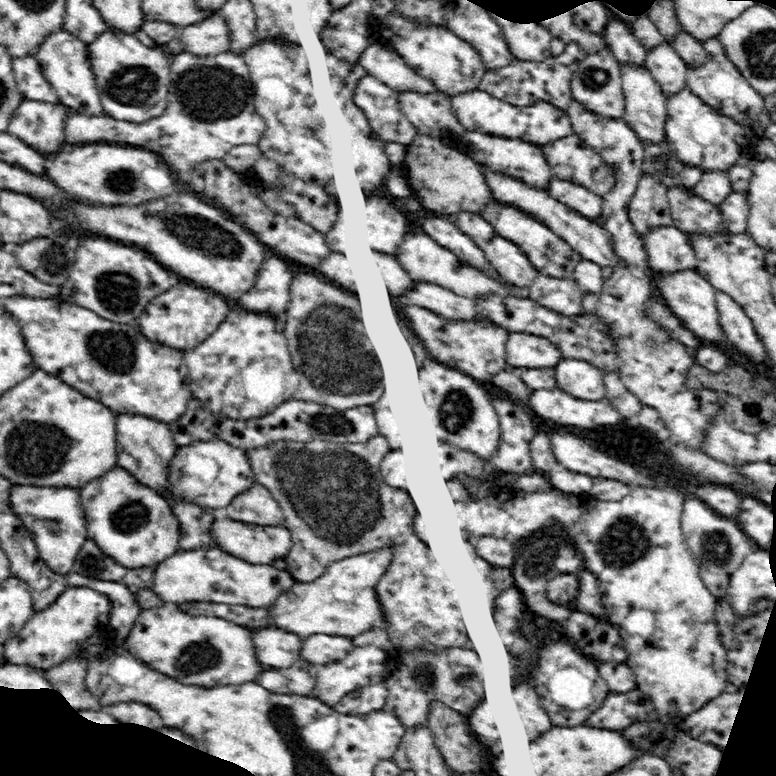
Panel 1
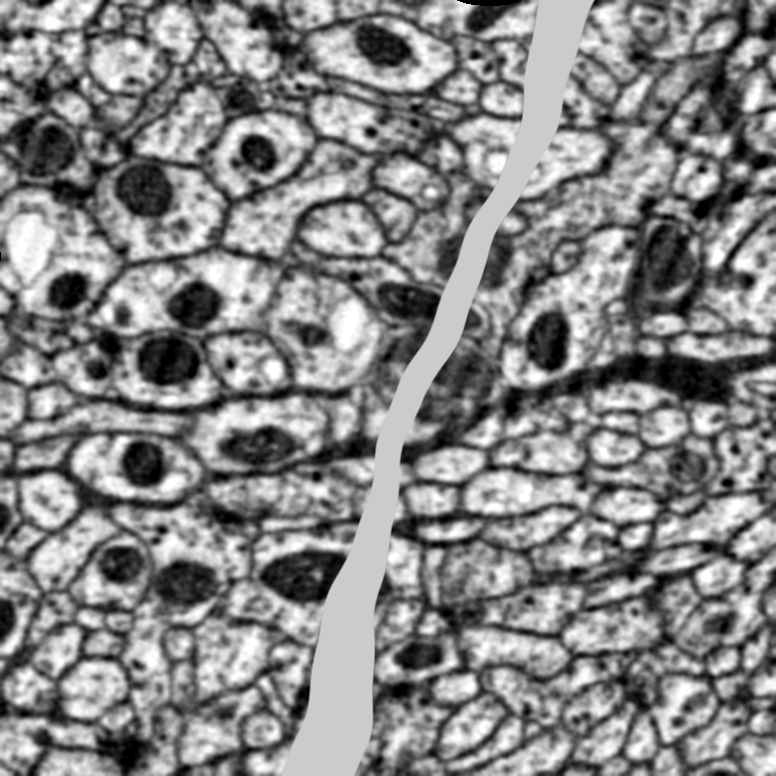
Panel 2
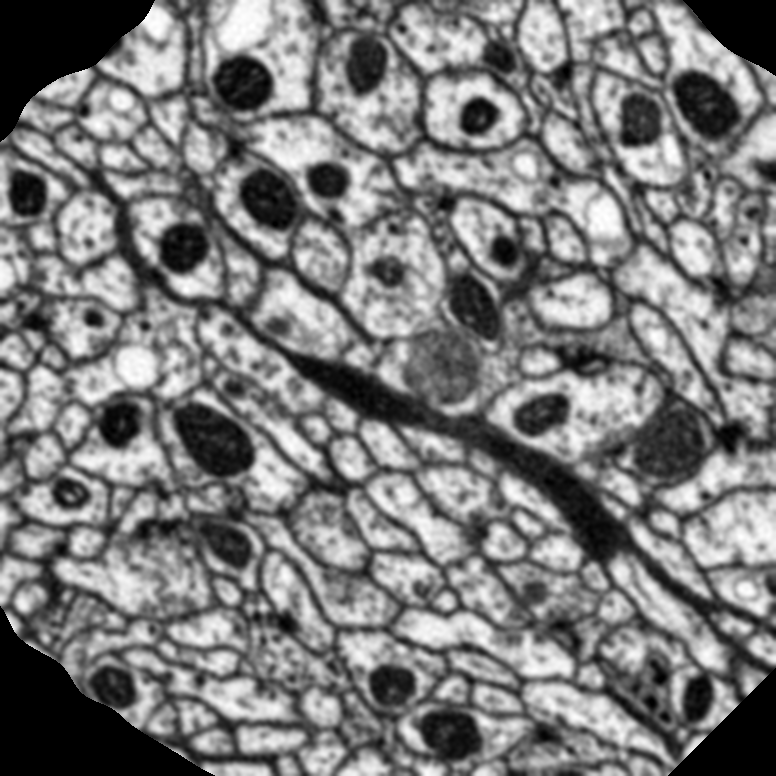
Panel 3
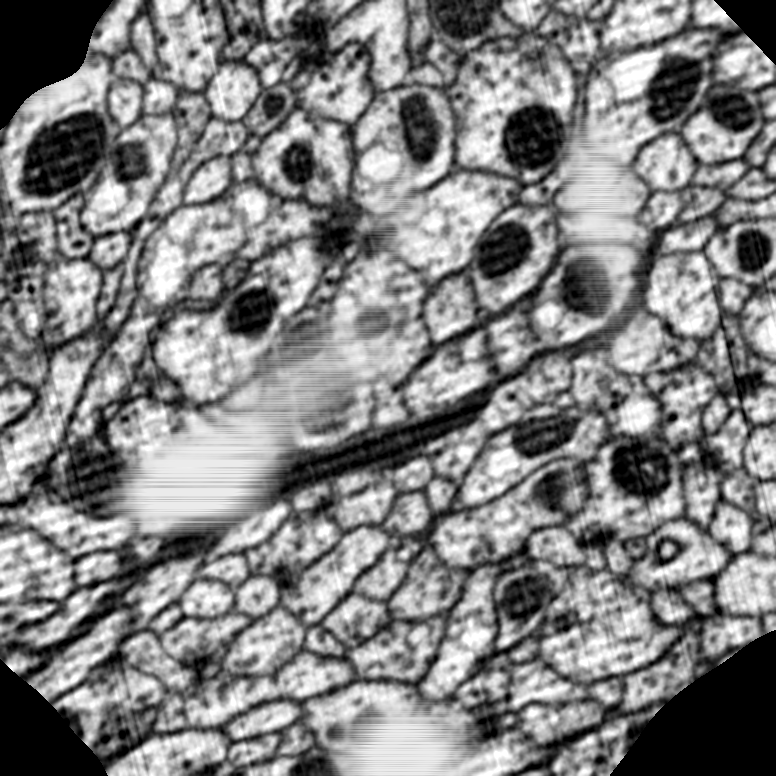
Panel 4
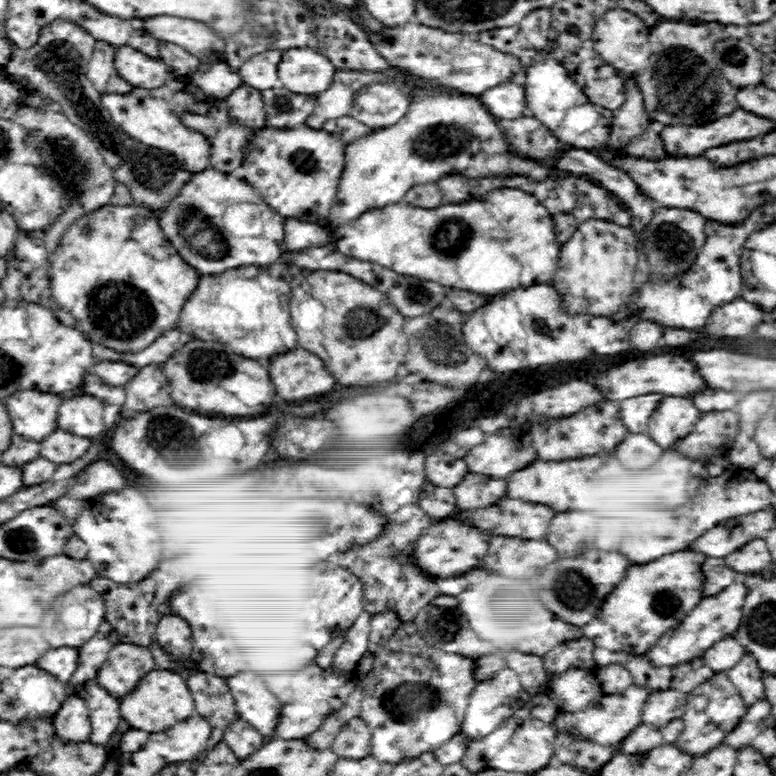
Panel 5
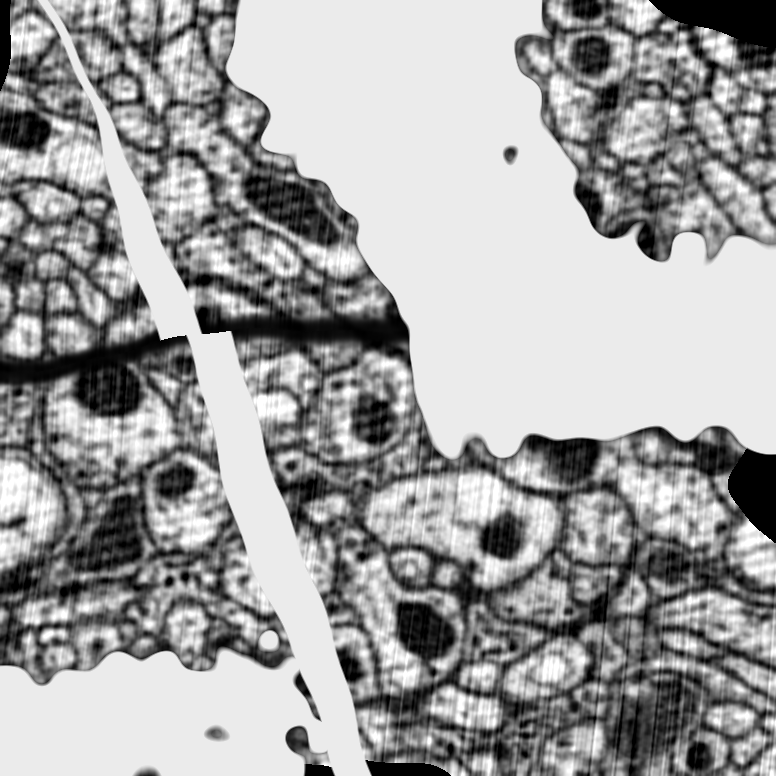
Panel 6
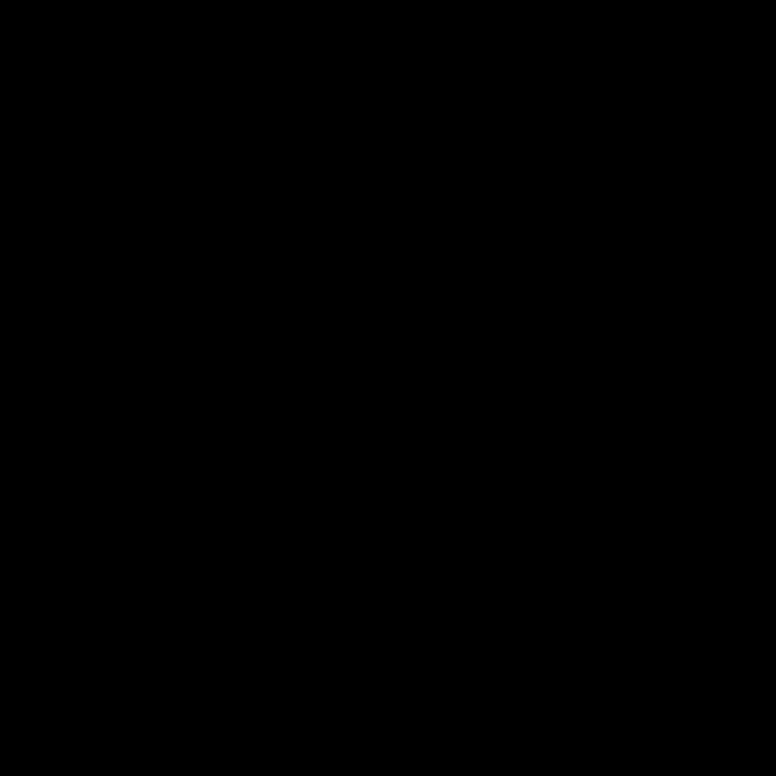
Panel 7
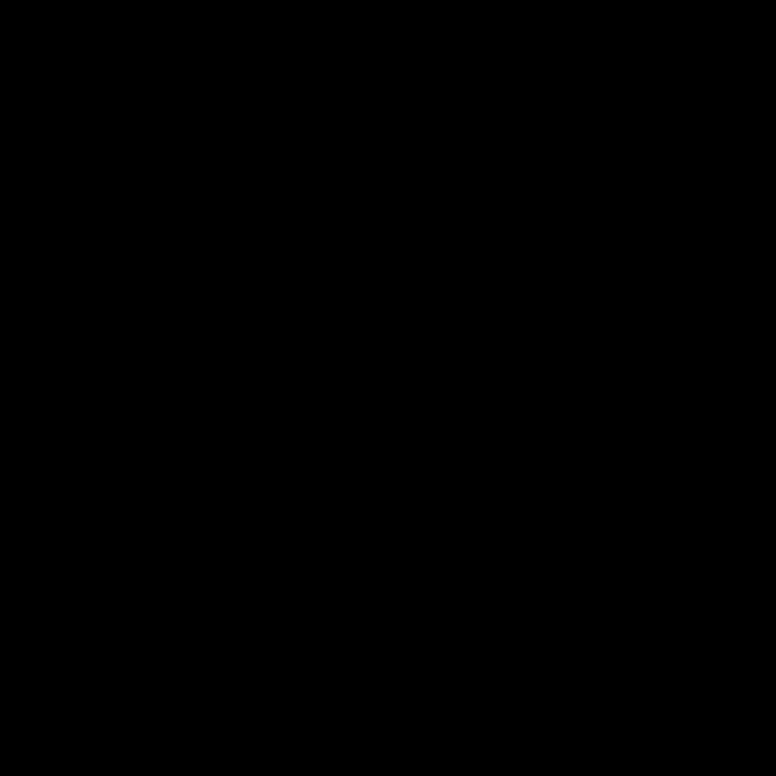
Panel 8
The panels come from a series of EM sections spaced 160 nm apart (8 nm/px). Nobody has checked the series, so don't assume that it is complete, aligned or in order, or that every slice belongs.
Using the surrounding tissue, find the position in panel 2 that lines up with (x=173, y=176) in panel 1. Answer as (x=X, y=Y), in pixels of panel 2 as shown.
(x=183, y=492)

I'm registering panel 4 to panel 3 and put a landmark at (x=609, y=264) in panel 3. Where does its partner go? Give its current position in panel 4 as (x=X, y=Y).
(x=166, y=302)

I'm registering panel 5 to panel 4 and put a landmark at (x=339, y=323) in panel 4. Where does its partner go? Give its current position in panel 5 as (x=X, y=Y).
(x=378, y=308)

